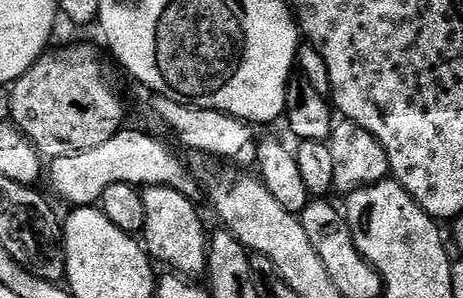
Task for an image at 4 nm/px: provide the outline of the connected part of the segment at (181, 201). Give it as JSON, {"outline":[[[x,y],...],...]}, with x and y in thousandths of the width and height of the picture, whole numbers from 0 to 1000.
{"outline":[[[320,624],[307,641],[309,681],[313,685],[313,765],[305,799],[313,815],[313,836],[337,883],[363,879],[376,916],[421,940],[447,903],[447,829],[451,822],[449,775],[438,775],[438,745],[421,708],[421,678],[402,664],[391,644],[354,624]]]}

